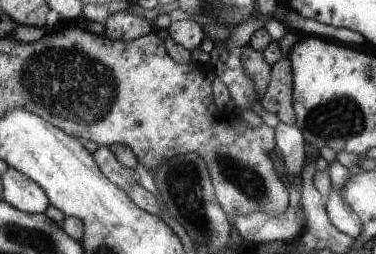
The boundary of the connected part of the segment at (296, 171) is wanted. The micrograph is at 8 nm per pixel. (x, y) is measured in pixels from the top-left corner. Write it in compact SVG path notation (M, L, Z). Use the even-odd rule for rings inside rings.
M279 123L275 128L276 146L280 148L286 172L289 176L298 176L305 165L305 138L298 126Z

